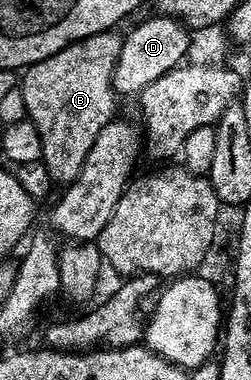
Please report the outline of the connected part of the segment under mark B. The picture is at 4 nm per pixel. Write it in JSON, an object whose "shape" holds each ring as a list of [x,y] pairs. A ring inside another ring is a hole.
{"shape":[[[104,30],[63,47],[47,56],[47,60],[24,67],[20,75],[21,102],[41,141],[40,165],[60,184],[74,182],[81,175],[83,160],[87,160],[95,136],[103,132],[108,122],[114,121],[113,109],[118,99],[113,88],[113,73],[119,60],[121,40],[120,33]]]}

